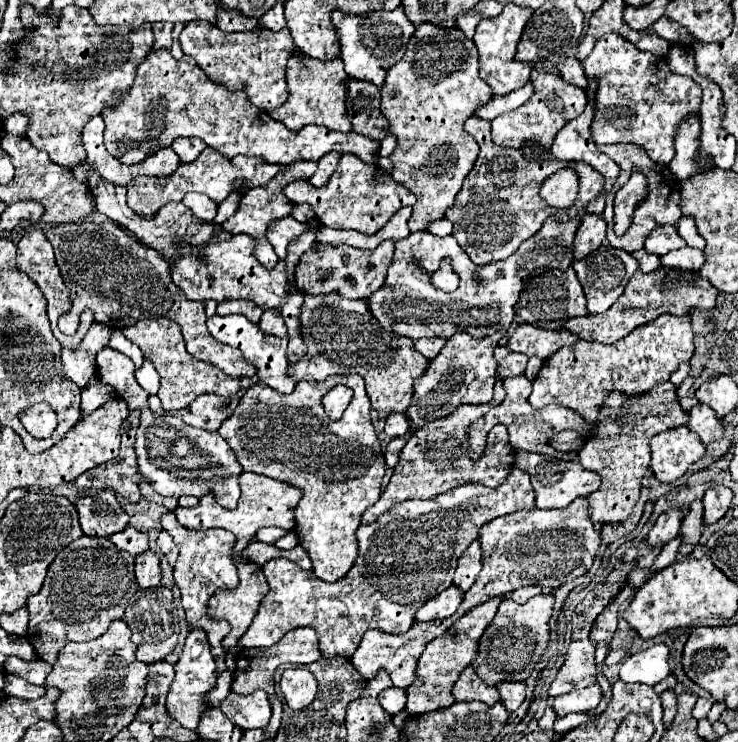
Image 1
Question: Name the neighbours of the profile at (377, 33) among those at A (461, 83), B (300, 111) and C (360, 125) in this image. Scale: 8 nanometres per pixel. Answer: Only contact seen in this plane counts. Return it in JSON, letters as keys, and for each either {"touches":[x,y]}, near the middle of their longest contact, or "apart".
{"A":{"touches":[401,57]},"B":{"touches":[343,66]},"C":{"touches":[365,80]}}

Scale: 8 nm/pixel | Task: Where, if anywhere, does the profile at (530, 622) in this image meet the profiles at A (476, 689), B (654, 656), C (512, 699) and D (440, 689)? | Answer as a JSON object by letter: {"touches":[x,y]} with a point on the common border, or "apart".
{"A":{"touches":[480,677]},"B":"apart","C":{"touches":[508,680]},"D":{"touches":[485,629]}}

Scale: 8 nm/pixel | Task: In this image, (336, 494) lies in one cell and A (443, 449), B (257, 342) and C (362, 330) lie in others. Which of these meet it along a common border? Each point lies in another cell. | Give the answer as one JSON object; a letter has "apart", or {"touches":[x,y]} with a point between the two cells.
{"A":{"touches":[368,507]},"B":{"touches":[276,390]},"C":{"touches":[343,374]}}

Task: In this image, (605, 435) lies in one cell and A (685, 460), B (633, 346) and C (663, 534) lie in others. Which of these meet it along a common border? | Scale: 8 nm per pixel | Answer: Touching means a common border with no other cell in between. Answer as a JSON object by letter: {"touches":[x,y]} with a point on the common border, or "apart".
{"A":{"touches":[651,439]},"B":{"touches":[626,395]},"C":"apart"}

